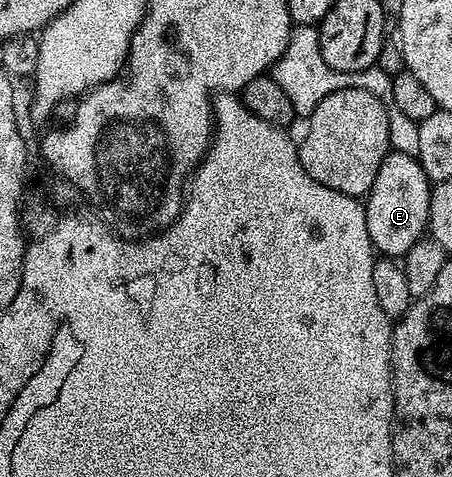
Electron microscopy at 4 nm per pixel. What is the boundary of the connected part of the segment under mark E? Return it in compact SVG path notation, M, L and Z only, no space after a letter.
M392 150L385 155L365 199L368 235L374 248L387 257L403 257L424 236L429 222L431 182L418 160Z

